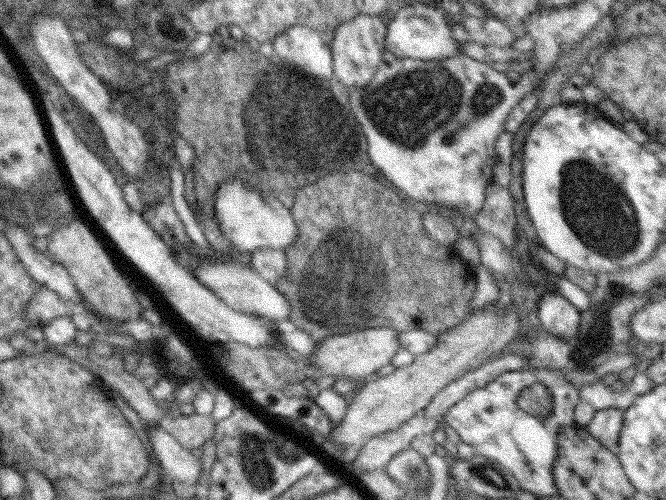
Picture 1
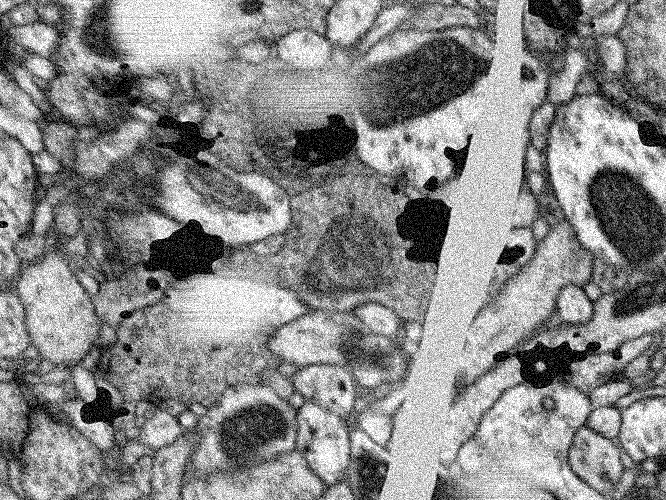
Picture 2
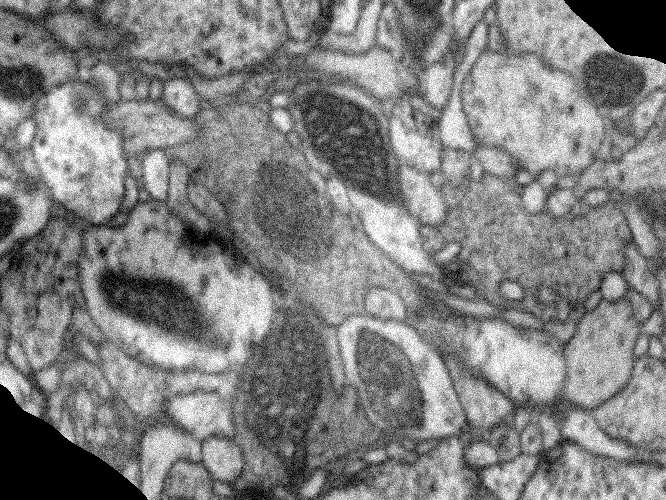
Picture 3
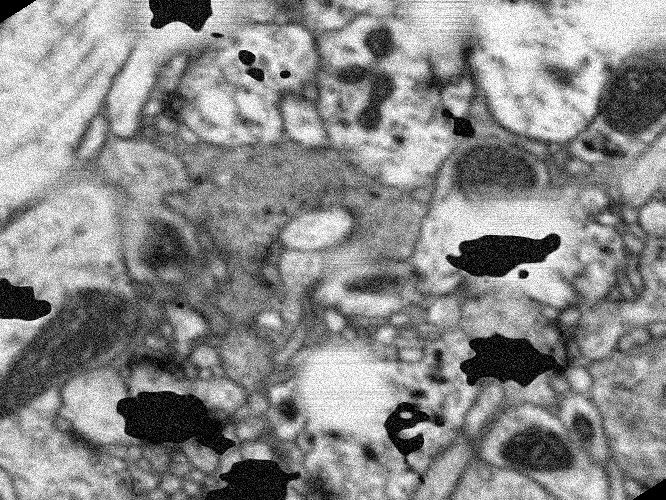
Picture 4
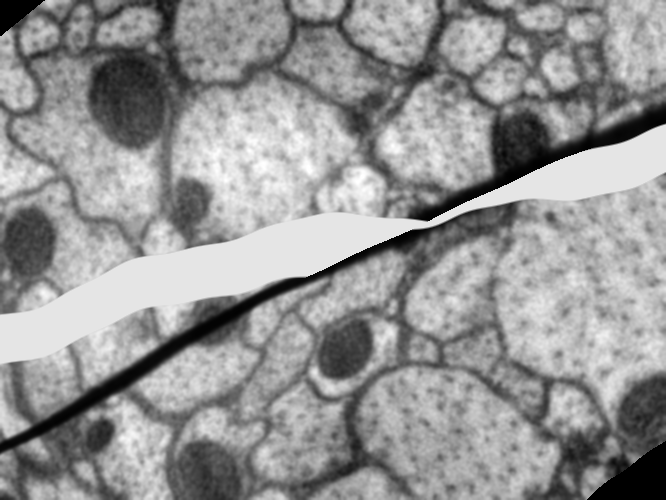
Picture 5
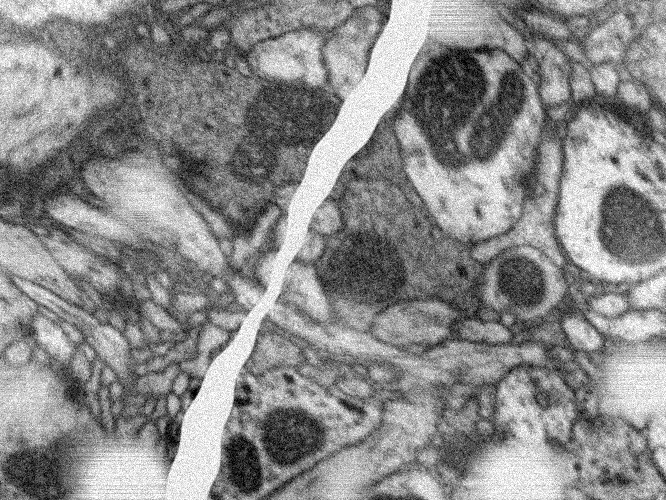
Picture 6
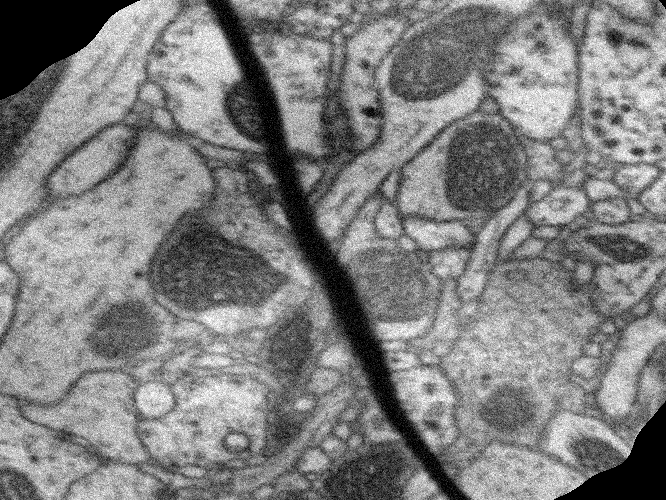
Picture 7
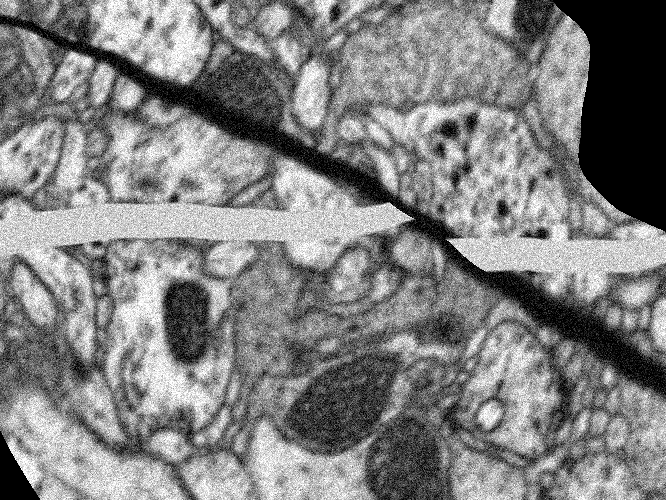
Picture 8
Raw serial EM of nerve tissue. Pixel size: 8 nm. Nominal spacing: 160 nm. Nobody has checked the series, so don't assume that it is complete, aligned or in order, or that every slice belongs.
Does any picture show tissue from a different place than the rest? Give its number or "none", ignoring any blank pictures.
5

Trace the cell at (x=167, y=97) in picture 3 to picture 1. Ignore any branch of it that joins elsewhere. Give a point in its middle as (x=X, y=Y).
(x=561, y=318)

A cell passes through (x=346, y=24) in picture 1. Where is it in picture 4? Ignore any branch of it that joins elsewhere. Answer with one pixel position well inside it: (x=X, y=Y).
(x=301, y=118)

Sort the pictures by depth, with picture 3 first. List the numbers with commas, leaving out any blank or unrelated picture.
3, 2, 1, 6, 4, 8, 7

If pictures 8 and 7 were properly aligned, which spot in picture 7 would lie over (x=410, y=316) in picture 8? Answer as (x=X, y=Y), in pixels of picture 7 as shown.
(x=312, y=291)

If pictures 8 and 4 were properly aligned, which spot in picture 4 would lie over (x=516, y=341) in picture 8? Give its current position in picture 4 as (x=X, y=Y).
(x=231, y=407)

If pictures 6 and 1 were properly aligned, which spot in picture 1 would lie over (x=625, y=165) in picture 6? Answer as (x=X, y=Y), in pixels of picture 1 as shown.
(x=588, y=148)

